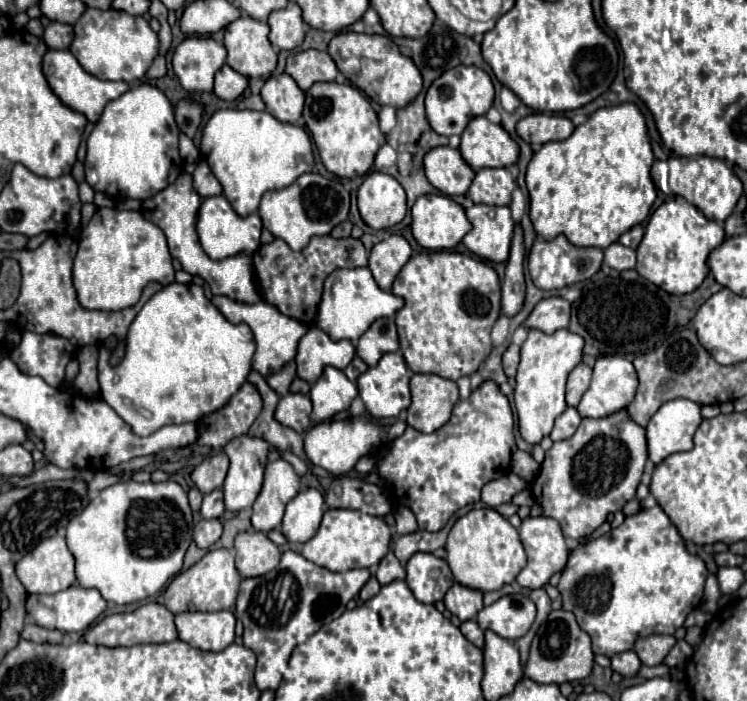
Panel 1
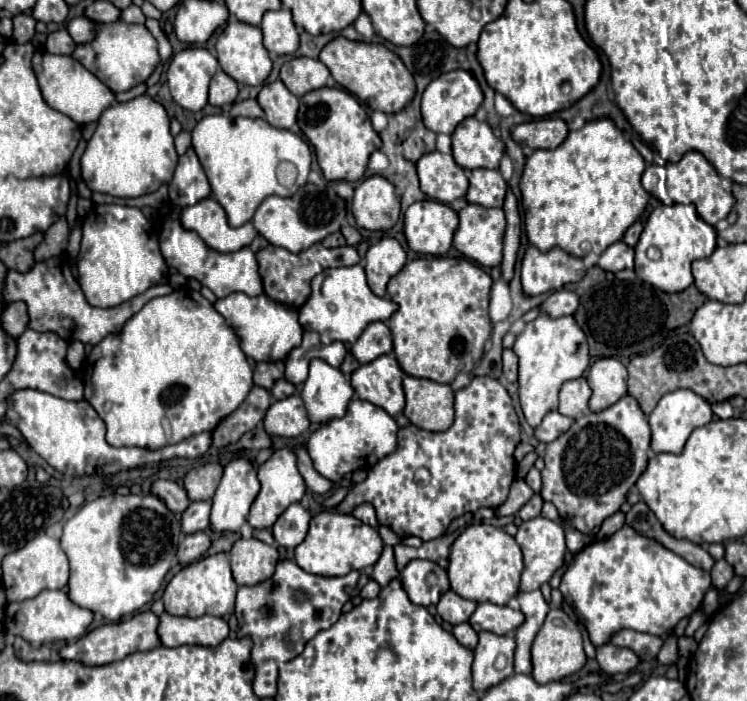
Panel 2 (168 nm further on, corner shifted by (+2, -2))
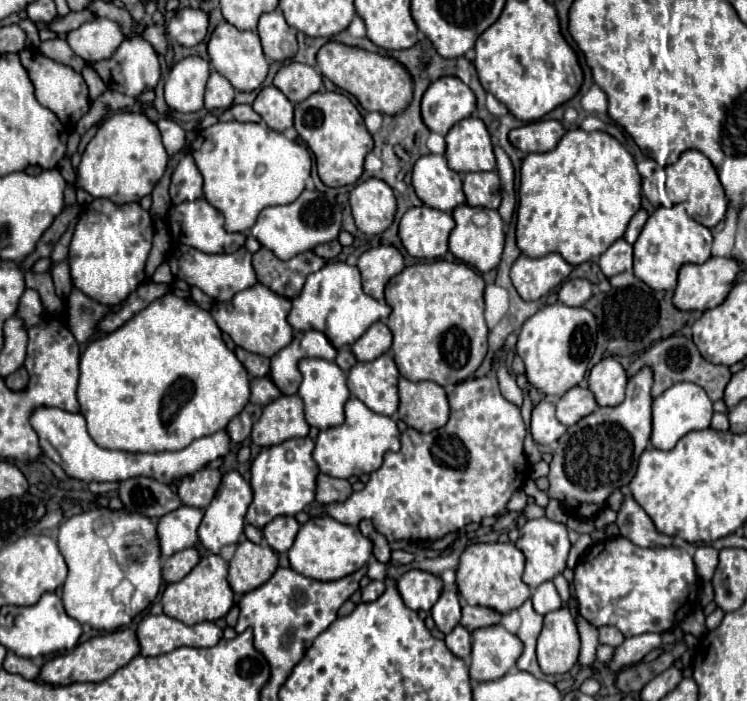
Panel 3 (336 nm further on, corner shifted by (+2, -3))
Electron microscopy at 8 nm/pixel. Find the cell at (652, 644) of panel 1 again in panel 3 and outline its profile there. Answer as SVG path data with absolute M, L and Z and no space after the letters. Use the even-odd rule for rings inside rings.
M601 626L599 628L599 642L601 644L609 644L609 646L619 646L619 644L623 644L623 634L615 628L615 626Z

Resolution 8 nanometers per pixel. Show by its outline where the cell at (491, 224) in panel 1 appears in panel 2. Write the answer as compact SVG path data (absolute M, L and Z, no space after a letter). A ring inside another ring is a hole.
M469 203L459 211L459 229L453 243L464 258L477 261L481 267L497 267L503 259L503 233L502 208L485 209Z

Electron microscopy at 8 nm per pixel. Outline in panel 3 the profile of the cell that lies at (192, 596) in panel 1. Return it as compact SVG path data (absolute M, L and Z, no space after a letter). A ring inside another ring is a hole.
M209 554L201 558L197 566L183 580L169 584L165 588L161 604L163 604L163 612L169 618L175 618L187 626L199 622L215 622L223 618L235 604L235 594L227 584L227 562L217 554Z

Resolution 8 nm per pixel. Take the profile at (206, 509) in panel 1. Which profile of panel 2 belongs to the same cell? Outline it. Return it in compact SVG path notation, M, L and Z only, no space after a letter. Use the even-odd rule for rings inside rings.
M195 501L187 507L181 519L183 533L195 533L205 531L209 527L209 515L211 515L211 501Z

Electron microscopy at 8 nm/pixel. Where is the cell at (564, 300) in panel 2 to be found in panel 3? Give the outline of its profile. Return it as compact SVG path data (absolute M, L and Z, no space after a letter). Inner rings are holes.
M585 278L567 280L559 290L559 300L571 306L583 306L591 296L593 296L593 284Z

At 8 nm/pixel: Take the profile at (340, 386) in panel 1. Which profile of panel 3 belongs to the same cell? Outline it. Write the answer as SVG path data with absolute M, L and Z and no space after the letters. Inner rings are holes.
M303 358L303 360L299 360L299 372L303 376L301 386L299 386L299 396L305 404L305 418L307 418L309 426L315 426L319 430L339 426L345 420L343 406L349 398L345 372L335 362L323 360L323 358Z

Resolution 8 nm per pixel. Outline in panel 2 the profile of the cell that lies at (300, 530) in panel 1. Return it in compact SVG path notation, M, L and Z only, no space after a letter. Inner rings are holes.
M293 503L283 511L283 515L273 525L273 537L277 545L283 547L297 547L309 531L311 513L301 503Z

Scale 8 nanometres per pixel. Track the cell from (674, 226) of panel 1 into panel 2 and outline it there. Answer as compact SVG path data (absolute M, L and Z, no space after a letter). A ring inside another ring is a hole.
M659 205L647 219L645 229L641 233L639 243L635 245L637 251L637 275L651 283L653 287L665 291L665 293L681 293L689 285L693 285L693 273L691 263L695 259L709 257L715 249L715 227L705 223L693 205ZM657 247L661 251L661 257L657 261L647 257L647 249Z

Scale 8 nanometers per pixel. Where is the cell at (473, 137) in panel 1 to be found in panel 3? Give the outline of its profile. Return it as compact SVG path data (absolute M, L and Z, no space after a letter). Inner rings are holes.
M469 116L455 124L445 136L445 142L445 158L451 170L461 174L477 170L495 170L491 136L477 116Z

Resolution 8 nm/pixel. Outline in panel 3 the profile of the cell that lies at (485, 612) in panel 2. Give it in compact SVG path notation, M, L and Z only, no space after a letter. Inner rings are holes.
M465 604L461 608L461 626L467 628L469 632L483 628L483 626L491 626L497 624L501 620L501 616L495 610L489 608L481 608L481 606L469 606Z

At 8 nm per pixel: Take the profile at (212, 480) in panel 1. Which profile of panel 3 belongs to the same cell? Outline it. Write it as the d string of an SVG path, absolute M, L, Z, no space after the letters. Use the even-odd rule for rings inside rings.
M203 468L183 478L177 488L177 494L185 506L205 510L213 500L219 484L221 484L221 472L215 468Z

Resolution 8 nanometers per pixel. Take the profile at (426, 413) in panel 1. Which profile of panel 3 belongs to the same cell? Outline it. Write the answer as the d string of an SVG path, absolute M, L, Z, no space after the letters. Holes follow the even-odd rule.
M399 377L399 418L419 430L419 432L433 432L447 424L449 418L449 404L445 390L435 382L411 382L407 378Z

